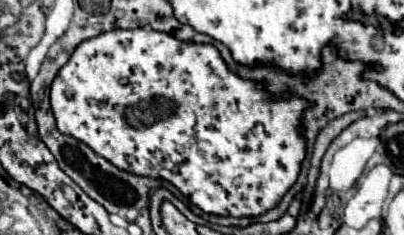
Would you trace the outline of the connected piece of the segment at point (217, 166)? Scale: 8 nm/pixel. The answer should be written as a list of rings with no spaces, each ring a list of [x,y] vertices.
[[[134,28],[134,30],[110,30],[96,38],[84,40],[70,60],[60,68],[60,72],[54,78],[54,84],[50,88],[50,104],[54,108],[56,126],[62,134],[70,134],[76,140],[88,144],[94,152],[110,160],[114,166],[142,174],[152,178],[166,178],[170,180],[192,204],[196,204],[206,214],[218,214],[218,216],[258,216],[270,208],[274,208],[282,196],[288,192],[288,188],[296,182],[300,164],[306,156],[306,136],[304,136],[304,110],[310,108],[310,102],[306,98],[288,96],[288,98],[272,98],[268,92],[268,84],[264,80],[246,80],[238,74],[234,74],[226,62],[222,60],[220,52],[212,44],[196,44],[196,42],[182,42],[172,34],[158,32],[152,28]]]

